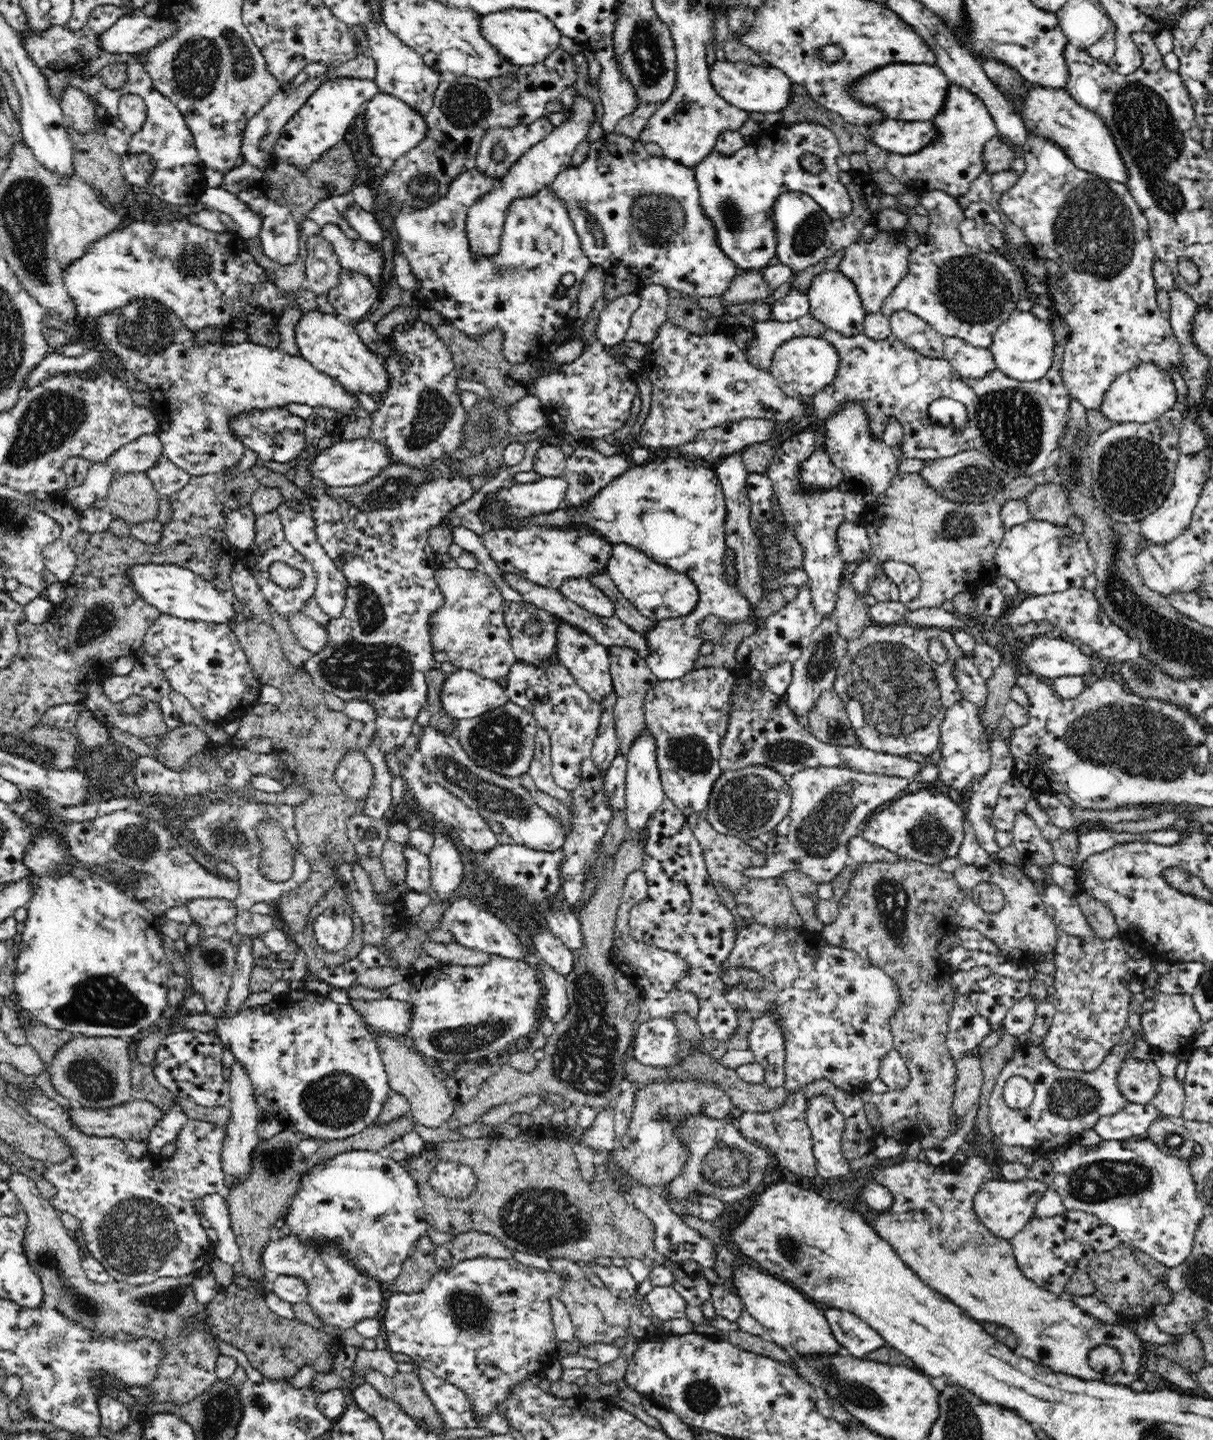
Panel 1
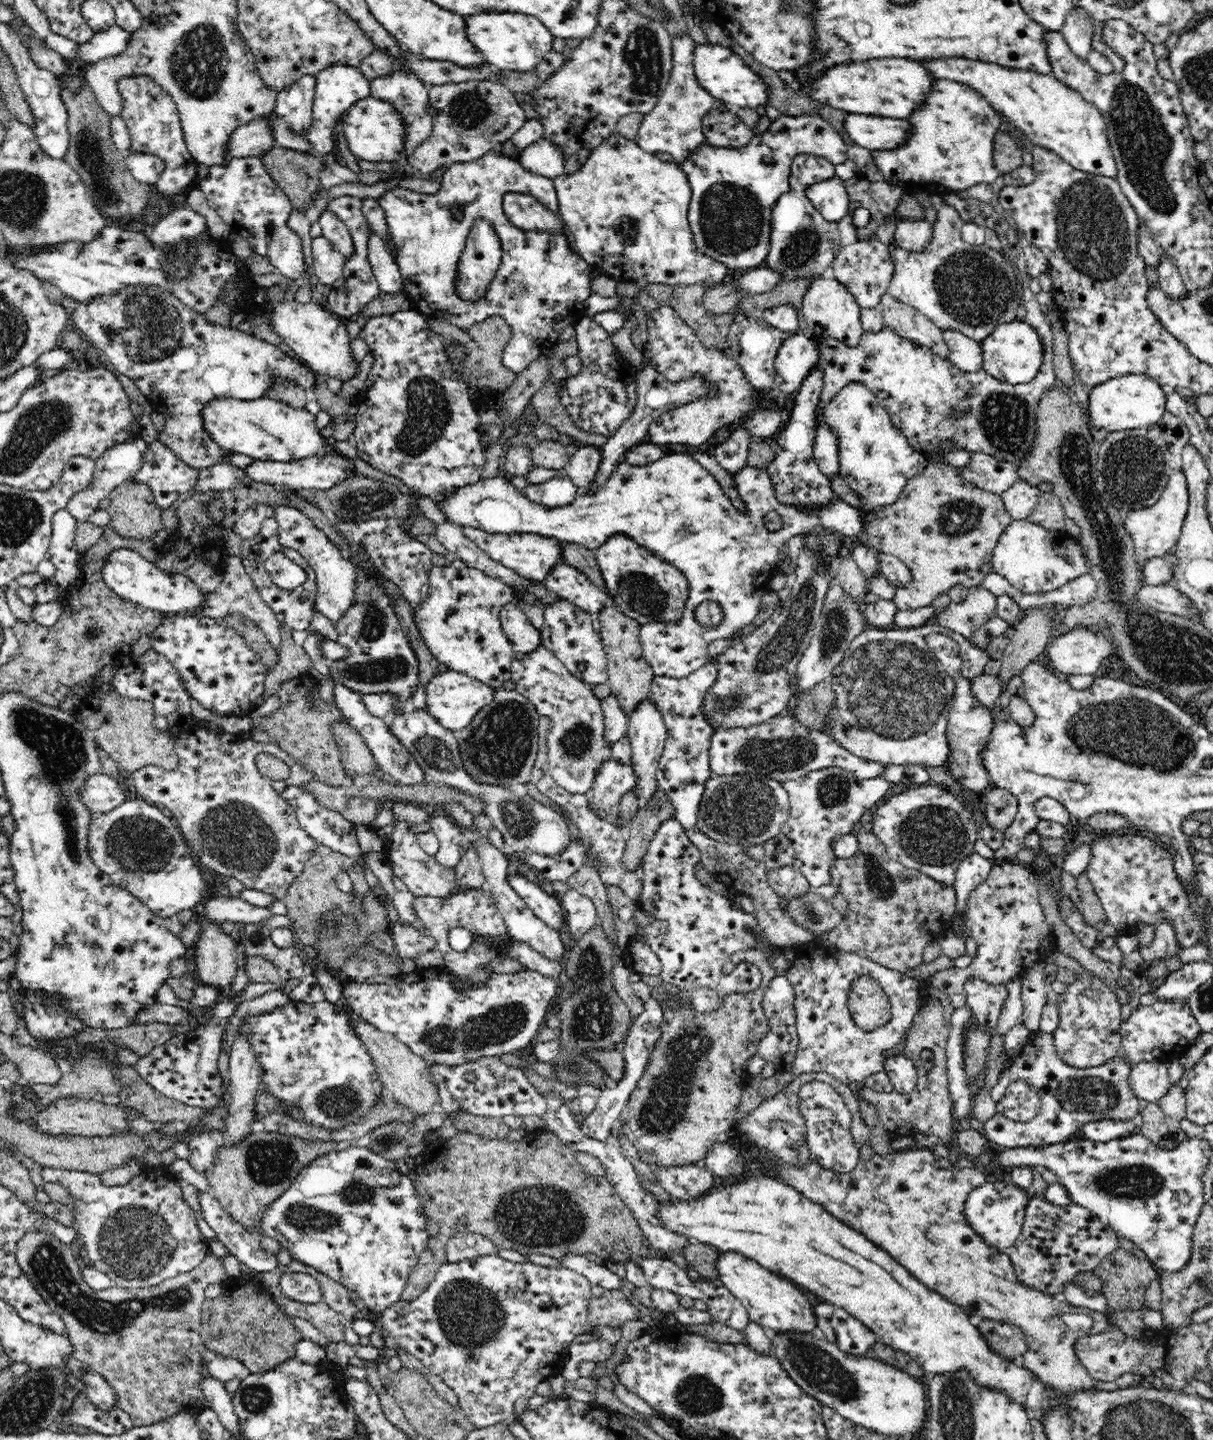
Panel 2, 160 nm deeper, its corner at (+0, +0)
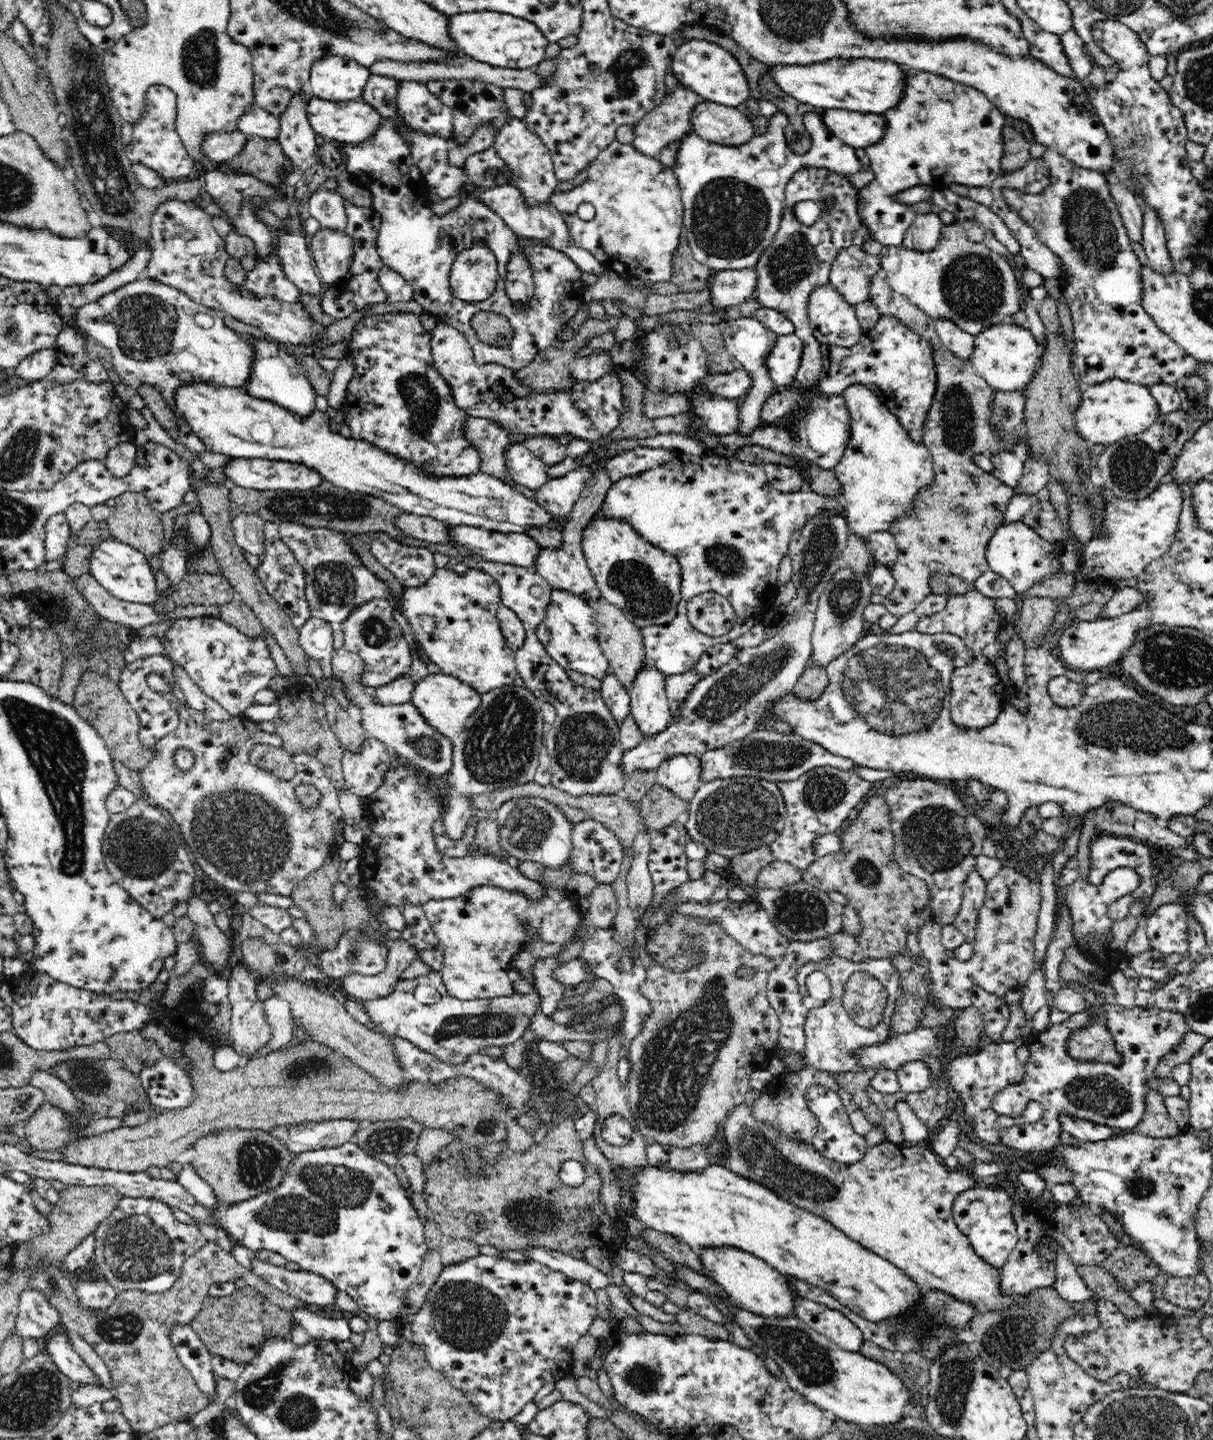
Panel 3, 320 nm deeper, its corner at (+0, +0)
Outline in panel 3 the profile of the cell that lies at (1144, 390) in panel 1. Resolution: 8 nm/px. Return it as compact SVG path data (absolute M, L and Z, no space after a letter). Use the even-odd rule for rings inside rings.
M1108 380L1083 387L1082 402L1075 414L1075 425L1079 435L1092 442L1108 446L1125 437L1132 437L1148 430L1160 416L1158 402L1151 395L1150 388L1128 380Z

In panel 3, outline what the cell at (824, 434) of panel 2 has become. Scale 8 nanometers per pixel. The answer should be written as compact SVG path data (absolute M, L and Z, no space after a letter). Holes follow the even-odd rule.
M842 394L816 396L804 410L803 416L799 418L793 429L764 424L755 428L751 435L742 435L738 432L722 435L719 438L719 444L728 448L740 449L744 445L758 444L791 457L803 456L812 464L817 464L825 469L833 469L840 462L850 436L850 418L844 396Z

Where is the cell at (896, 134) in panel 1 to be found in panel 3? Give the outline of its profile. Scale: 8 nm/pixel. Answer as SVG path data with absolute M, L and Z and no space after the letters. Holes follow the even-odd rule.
M825 109L821 118L832 135L854 149L874 146L886 134L886 121L879 114Z

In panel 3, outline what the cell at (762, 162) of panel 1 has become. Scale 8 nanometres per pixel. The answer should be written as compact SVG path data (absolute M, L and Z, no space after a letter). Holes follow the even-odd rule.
M777 111L769 119L765 134L755 135L749 142L728 146L702 139L695 133L684 136L678 146L678 156L673 172L677 176L683 207L683 232L691 248L694 259L713 272L754 268L776 236L780 228L780 218L785 207L785 189L792 175L804 168L824 168L842 175L852 175L863 171L863 165L855 154L855 149L840 138L832 135L824 125L821 115L808 111L803 114L803 124L809 131L812 147L806 153L794 153L786 138L789 124L787 114Z

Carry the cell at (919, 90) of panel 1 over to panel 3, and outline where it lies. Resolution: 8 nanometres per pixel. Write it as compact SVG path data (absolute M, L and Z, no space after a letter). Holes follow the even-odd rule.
M850 58L825 60L808 66L770 66L769 74L786 94L809 107L881 115L902 99L903 88L906 87L905 68L892 60Z

